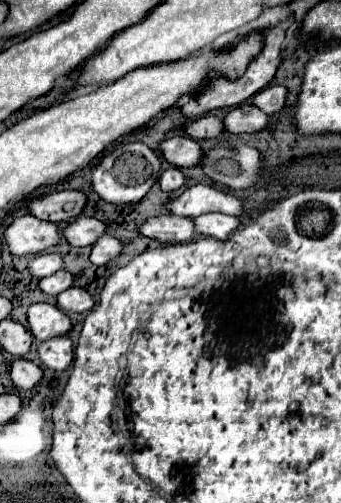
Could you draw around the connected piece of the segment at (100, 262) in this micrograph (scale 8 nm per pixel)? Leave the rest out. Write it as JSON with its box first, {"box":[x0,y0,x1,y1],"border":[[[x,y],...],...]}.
{"box":[91,234,123,266],"border":[[[105,234],[105,236],[99,238],[99,242],[93,244],[91,262],[97,264],[97,266],[105,266],[105,264],[117,260],[119,254],[121,254],[121,250],[123,250],[123,244],[117,238]]]}

